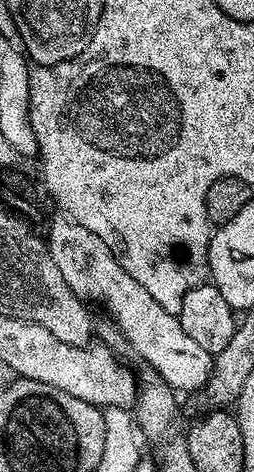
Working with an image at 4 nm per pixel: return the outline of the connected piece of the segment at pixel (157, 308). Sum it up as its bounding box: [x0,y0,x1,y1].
[48,223,212,392]

